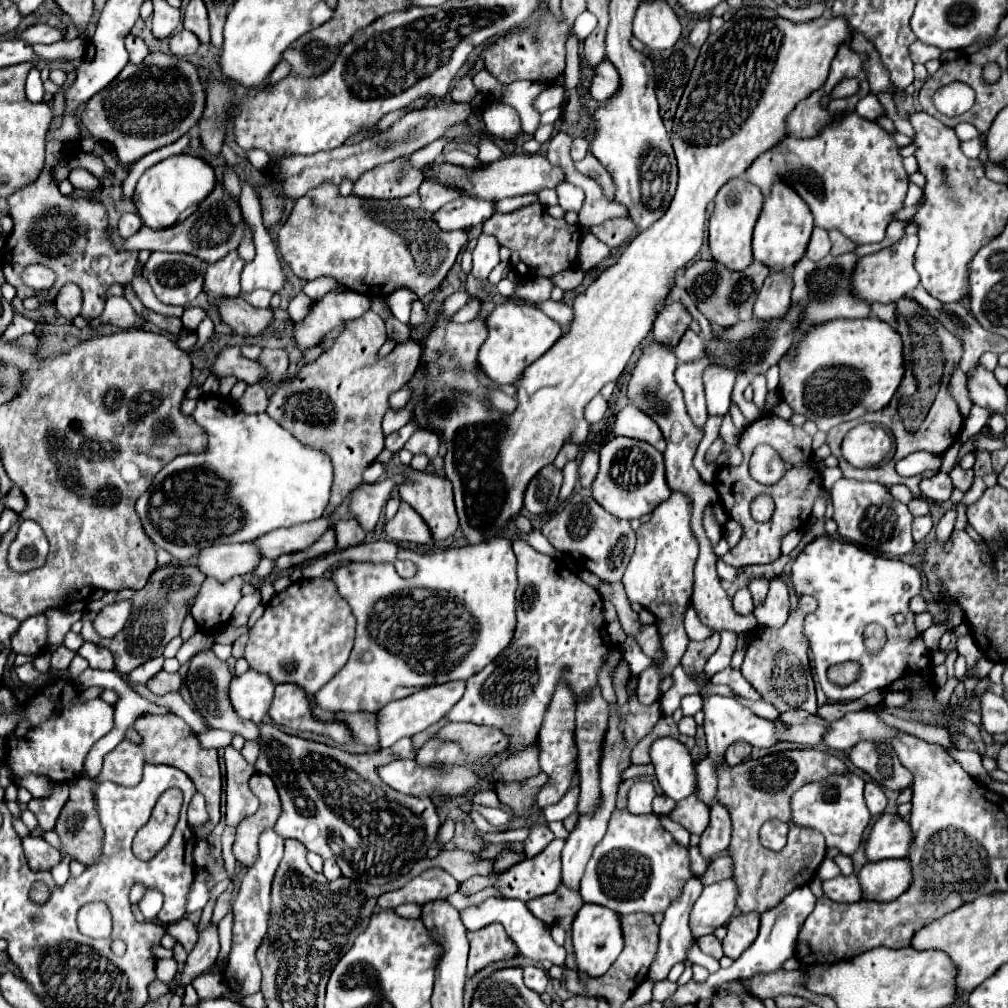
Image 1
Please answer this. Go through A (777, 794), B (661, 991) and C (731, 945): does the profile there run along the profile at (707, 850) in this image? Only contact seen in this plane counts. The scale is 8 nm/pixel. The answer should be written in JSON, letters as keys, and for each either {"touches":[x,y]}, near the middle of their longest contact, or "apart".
{"A":{"touches":[729,817]},"B":"apart","C":"apart"}

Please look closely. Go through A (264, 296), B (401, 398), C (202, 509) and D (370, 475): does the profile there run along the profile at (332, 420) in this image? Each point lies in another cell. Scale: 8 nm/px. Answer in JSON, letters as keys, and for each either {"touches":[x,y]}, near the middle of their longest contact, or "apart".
{"A":"apart","B":{"touches":[394,391]},"C":{"touches":[312,446]},"D":{"touches":[365,469]}}

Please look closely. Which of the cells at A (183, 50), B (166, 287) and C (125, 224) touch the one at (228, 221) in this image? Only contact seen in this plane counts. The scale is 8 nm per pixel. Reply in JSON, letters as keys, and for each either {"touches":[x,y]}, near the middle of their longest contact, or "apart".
{"A":"apart","B":{"touches":[182,253]},"C":{"touches":[134,233]}}

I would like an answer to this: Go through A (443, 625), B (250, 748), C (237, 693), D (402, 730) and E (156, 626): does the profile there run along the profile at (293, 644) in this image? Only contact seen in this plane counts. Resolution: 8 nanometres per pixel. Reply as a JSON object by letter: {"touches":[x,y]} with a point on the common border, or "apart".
{"A":{"touches":[354,628]},"B":"apart","C":{"touches":[264,673]},"D":"apart","E":"apart"}

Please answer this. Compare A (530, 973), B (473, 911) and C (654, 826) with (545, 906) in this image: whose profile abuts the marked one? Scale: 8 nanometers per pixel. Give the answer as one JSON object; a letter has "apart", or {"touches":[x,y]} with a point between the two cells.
{"A":"apart","B":{"touches":[535,916]},"C":{"touches":[581,896]}}

